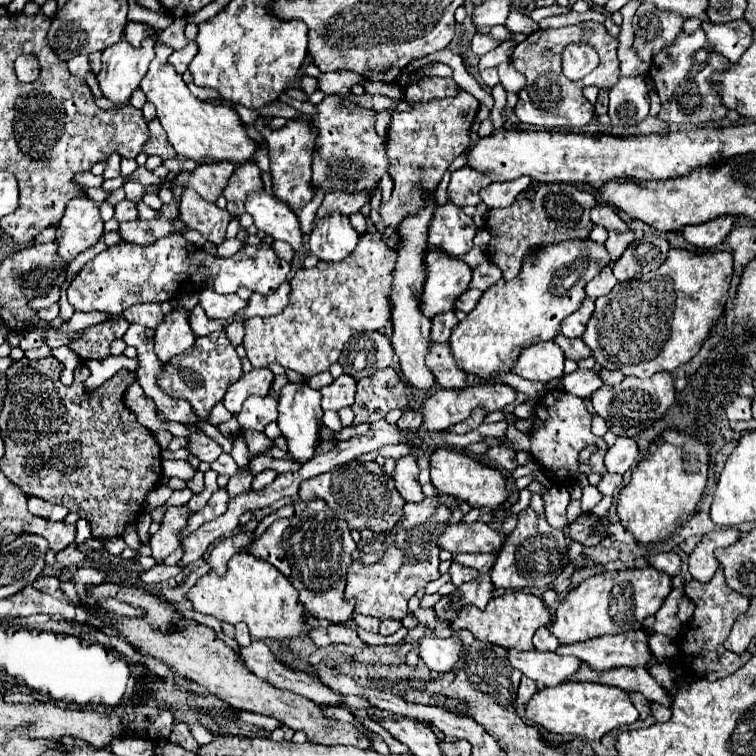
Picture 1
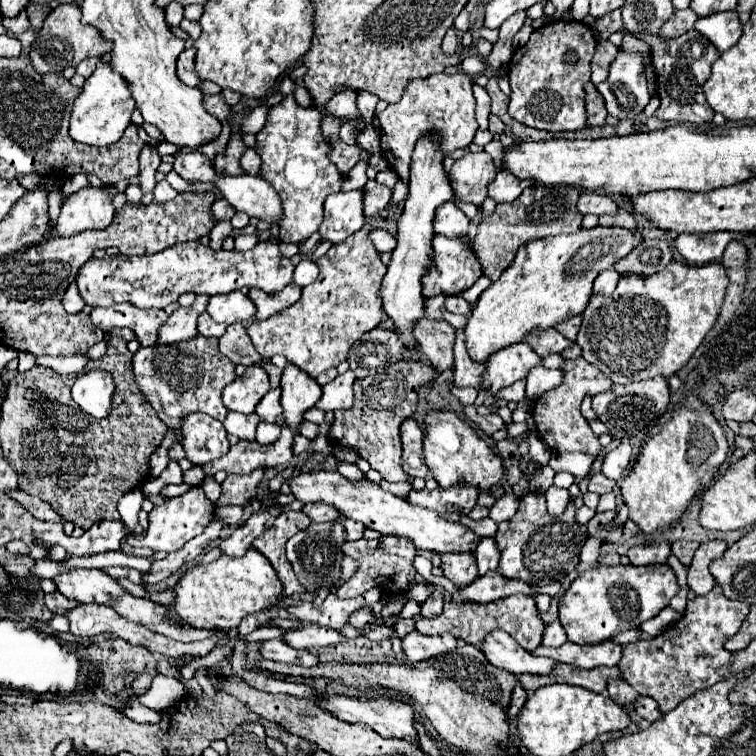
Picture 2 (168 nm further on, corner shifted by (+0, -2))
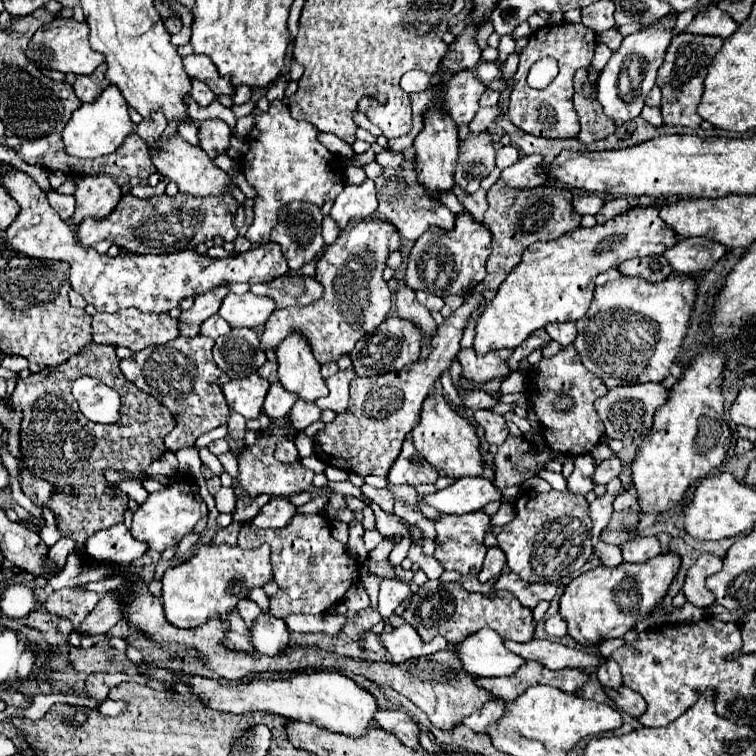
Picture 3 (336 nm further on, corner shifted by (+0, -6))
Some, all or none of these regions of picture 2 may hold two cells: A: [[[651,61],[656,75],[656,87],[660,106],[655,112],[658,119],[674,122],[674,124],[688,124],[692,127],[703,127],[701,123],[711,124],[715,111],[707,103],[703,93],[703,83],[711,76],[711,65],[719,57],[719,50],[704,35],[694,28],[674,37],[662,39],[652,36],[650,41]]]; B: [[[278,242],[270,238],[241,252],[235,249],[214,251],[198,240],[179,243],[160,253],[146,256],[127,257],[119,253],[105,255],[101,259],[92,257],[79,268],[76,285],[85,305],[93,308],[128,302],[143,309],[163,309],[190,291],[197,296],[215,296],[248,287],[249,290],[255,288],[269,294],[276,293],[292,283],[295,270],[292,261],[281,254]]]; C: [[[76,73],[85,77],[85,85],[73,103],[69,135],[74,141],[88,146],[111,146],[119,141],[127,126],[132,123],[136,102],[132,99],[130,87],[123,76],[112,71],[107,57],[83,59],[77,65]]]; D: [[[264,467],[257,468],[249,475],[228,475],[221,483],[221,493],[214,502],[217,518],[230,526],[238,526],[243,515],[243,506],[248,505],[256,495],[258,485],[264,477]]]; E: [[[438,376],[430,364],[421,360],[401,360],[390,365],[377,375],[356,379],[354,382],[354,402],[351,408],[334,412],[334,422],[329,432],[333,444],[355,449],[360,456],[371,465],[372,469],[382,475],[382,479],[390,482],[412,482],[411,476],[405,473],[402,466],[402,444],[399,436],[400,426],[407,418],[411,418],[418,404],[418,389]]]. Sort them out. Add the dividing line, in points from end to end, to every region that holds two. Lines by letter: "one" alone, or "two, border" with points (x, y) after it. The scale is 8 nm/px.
A: one
B: one
C: two, border (100, 58), (93, 72), (85, 78)
D: two, border (242, 506), (222, 506), (215, 511)
E: one

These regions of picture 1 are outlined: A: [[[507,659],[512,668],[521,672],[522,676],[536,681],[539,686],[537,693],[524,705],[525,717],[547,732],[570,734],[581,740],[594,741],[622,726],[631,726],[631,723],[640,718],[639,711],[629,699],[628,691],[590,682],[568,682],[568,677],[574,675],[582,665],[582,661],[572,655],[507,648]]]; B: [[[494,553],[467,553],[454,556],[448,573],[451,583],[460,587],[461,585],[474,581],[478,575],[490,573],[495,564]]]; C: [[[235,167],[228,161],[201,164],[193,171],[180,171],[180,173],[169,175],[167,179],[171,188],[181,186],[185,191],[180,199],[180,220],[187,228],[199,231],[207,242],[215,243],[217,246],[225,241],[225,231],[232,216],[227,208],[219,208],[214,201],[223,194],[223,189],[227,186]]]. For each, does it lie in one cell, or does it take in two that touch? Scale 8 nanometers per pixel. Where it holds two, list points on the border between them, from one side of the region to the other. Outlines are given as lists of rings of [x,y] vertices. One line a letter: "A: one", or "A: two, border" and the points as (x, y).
A: two, border (566, 681), (552, 686), (539, 687)
B: two, border (453, 560), (473, 568), (479, 574)
C: two, border (184, 188), (192, 188), (203, 198), (213, 202)

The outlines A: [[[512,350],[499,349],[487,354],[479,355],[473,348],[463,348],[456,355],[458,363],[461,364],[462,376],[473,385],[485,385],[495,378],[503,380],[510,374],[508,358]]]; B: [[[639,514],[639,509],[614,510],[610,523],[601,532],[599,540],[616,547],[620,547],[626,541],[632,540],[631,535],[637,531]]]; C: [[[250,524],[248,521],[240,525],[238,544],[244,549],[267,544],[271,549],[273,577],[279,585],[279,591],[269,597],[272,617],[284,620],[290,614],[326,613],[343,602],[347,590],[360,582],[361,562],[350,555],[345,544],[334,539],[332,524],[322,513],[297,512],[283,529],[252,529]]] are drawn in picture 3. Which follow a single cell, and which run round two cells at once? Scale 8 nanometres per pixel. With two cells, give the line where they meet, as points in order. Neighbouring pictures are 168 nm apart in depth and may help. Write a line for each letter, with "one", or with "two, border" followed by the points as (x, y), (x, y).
A: one
B: one
C: one

